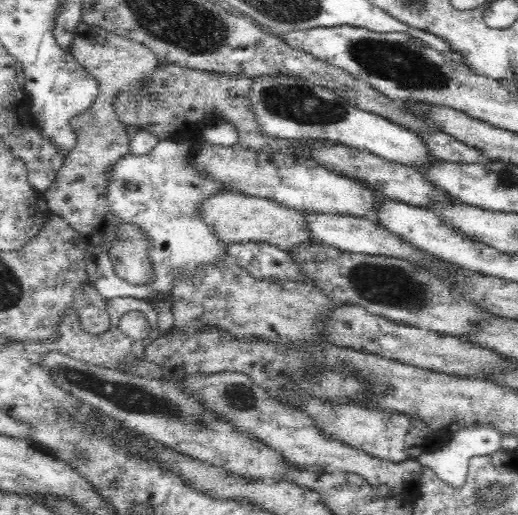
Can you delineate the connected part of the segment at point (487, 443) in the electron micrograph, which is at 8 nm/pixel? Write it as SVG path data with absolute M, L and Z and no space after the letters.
M468 427L451 433L451 438L444 446L437 448L436 451L424 452L418 456L420 464L431 468L438 478L441 478L446 484L458 488L469 470L469 460L472 457L486 456L494 454L501 449L501 434L498 429L492 427Z

